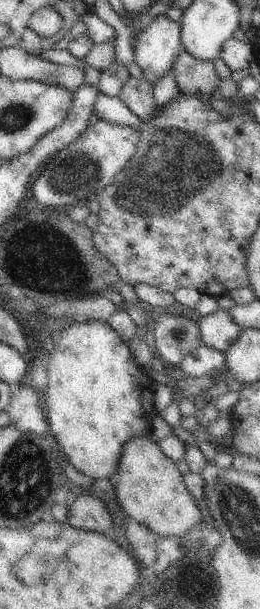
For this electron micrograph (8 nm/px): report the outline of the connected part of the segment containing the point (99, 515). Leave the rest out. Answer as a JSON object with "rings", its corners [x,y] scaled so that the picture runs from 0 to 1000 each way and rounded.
{"rings":[[[335,810],[296,818],[296,823],[269,833],[265,859],[285,867],[419,877],[427,869],[427,846],[404,833],[404,823],[388,823],[381,816]]]}

